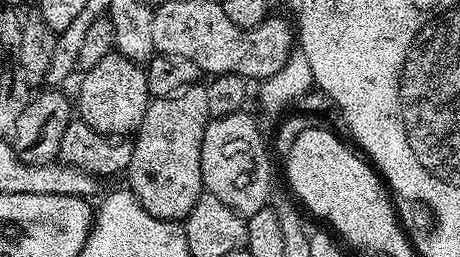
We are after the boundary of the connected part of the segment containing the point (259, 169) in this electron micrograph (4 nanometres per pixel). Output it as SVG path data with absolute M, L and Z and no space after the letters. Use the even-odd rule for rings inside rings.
M239 110L230 116L212 118L204 127L202 136L202 180L207 193L218 196L226 208L235 214L247 216L265 209L269 205L274 183L272 183L272 162L260 135L260 126Z

